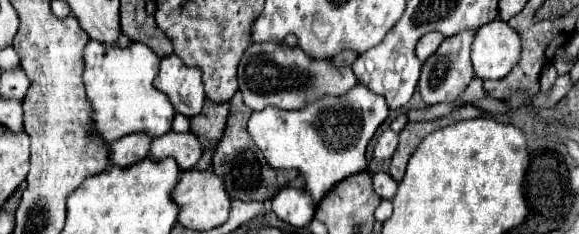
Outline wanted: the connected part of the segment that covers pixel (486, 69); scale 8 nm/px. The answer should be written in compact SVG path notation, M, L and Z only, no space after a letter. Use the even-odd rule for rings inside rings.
M501 20L481 26L471 44L471 64L475 78L499 80L511 72L521 56L521 38Z

